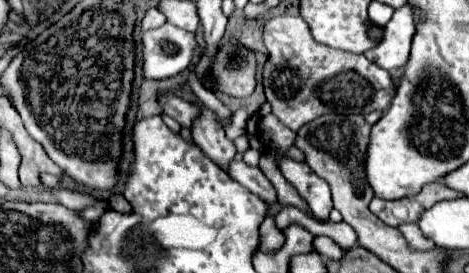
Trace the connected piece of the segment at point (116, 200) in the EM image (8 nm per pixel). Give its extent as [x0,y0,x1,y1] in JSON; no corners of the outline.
[110,192,131,214]

